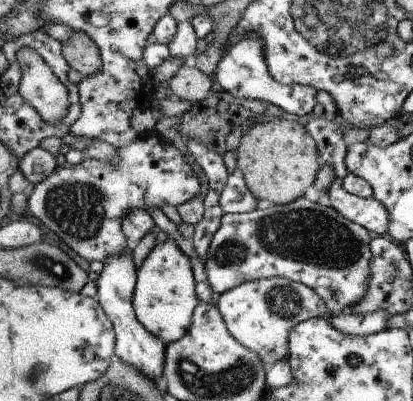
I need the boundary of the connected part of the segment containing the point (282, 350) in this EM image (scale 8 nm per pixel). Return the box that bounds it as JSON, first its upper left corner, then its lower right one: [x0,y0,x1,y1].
[216,277,322,368]

